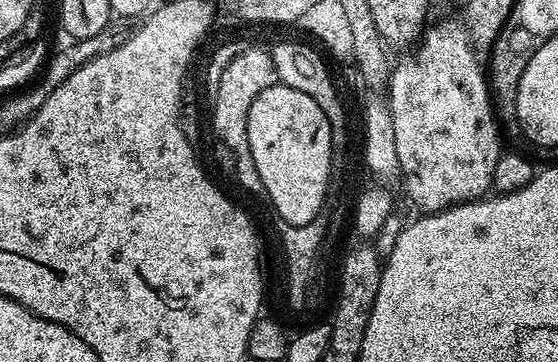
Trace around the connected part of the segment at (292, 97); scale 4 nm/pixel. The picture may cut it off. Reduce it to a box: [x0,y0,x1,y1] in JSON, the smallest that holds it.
[248,84,334,225]

